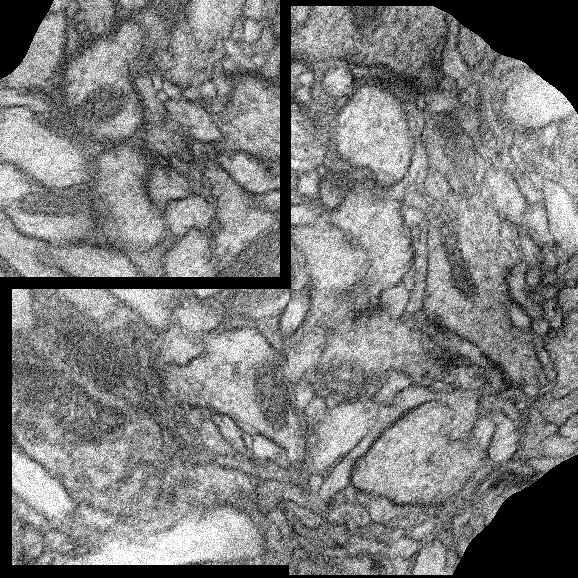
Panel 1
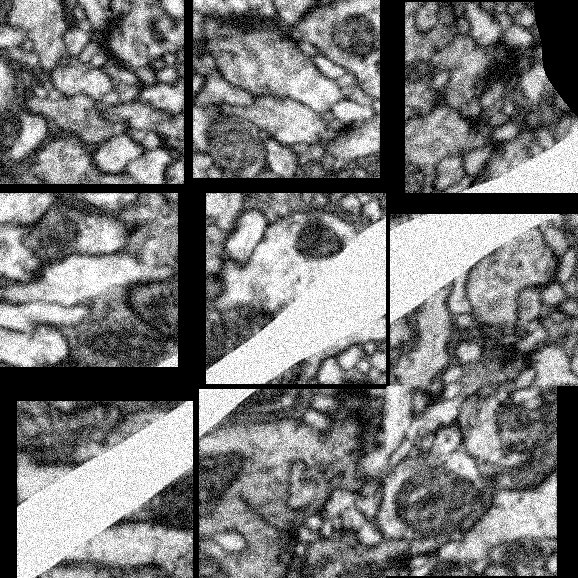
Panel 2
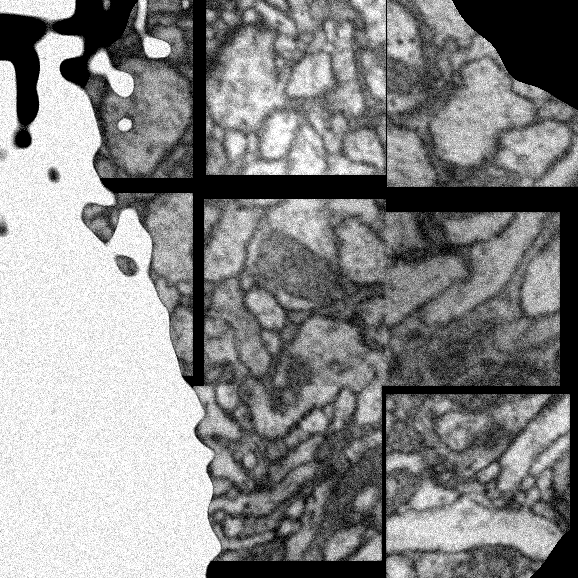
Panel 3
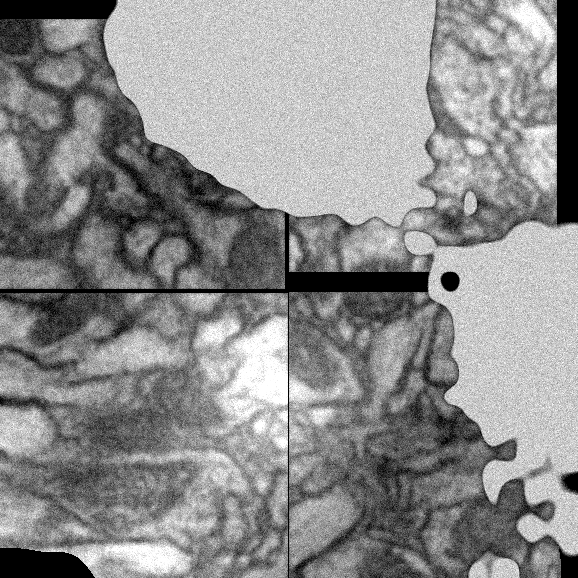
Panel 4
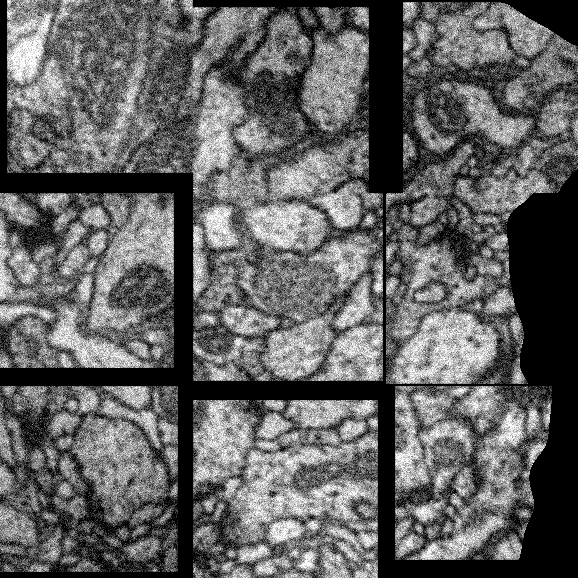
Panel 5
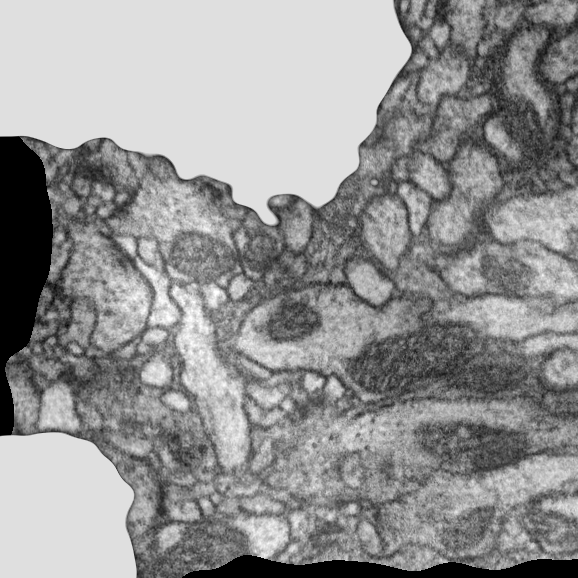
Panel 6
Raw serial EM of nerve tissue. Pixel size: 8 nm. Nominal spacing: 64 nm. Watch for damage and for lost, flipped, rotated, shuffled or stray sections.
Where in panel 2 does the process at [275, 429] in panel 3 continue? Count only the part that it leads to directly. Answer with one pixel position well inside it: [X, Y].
[293, 258]

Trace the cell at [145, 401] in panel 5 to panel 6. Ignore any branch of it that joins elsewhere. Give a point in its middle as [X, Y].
[218, 387]

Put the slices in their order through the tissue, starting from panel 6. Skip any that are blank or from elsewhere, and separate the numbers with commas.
6, 2, 5, 4, 1, 3

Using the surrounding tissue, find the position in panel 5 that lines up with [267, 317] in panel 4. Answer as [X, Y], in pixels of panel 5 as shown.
[210, 271]

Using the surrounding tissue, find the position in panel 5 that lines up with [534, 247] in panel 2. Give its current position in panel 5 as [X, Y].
[136, 501]

